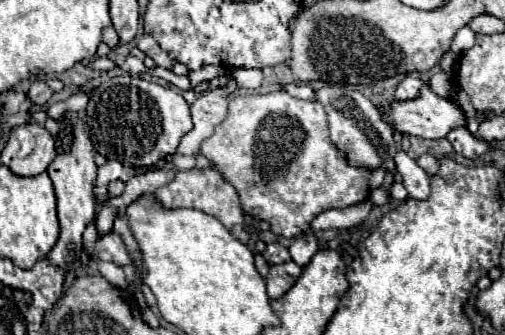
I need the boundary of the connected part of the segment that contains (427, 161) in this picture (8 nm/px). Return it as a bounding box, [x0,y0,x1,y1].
[417,154,439,176]

